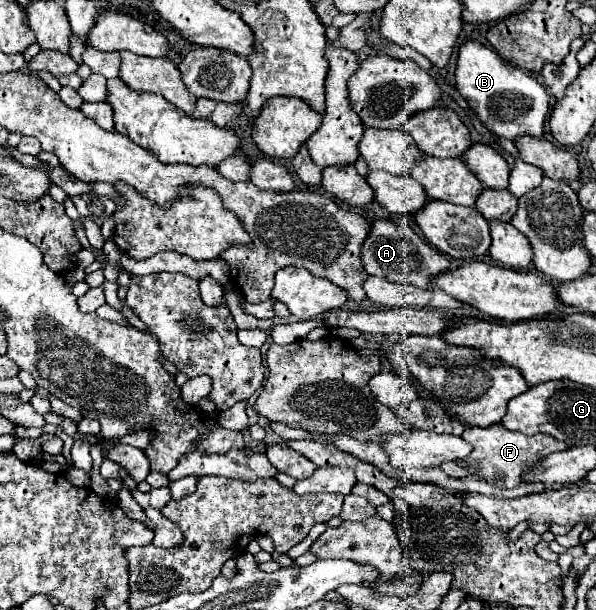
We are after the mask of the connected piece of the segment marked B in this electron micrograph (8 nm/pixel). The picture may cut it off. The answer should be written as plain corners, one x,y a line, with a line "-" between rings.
466,40
460,46
454,84
468,106
478,114
478,118
498,136
508,140
514,140
522,134
542,136
544,120
550,108
546,88
534,76
516,66
510,66
504,58
478,40

